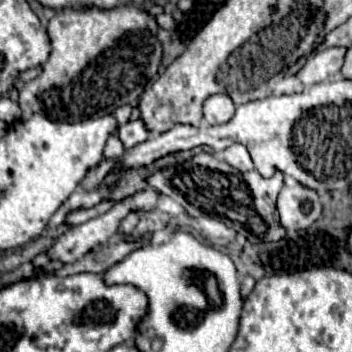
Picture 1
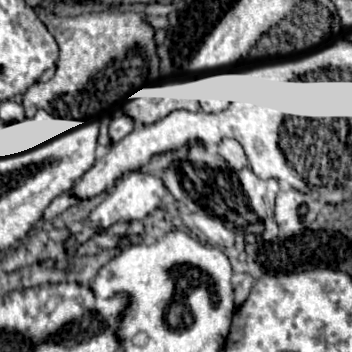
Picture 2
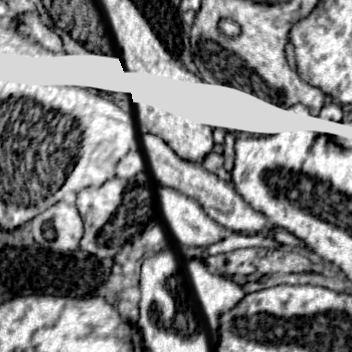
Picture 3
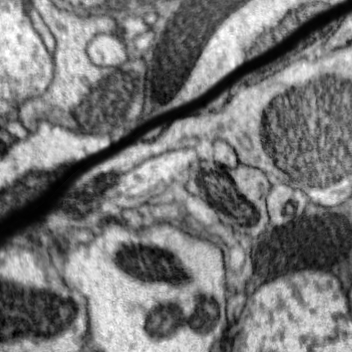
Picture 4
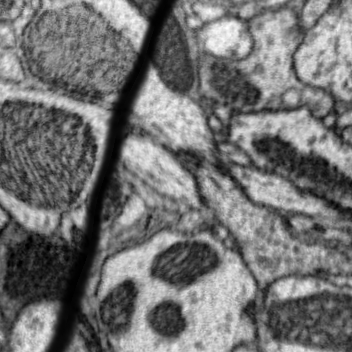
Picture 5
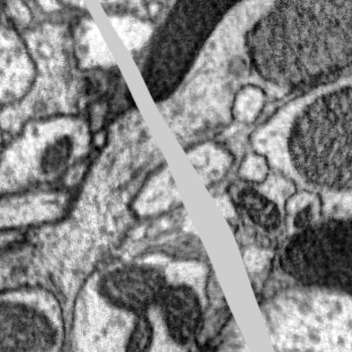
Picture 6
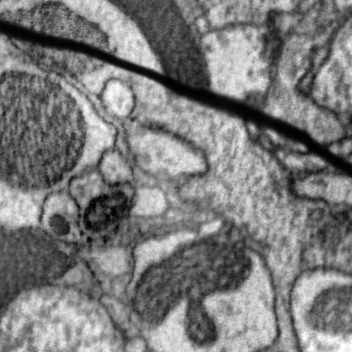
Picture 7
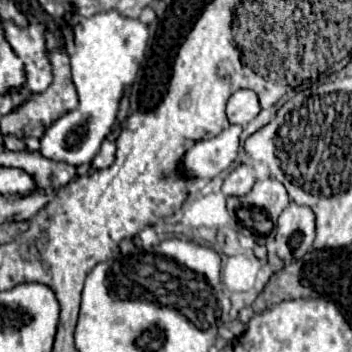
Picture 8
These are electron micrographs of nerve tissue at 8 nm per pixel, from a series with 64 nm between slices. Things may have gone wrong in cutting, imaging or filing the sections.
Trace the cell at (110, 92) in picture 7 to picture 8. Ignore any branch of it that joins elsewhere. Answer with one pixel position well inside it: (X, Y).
(244, 106)

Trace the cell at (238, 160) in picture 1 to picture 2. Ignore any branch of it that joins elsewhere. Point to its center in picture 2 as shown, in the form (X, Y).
(231, 151)

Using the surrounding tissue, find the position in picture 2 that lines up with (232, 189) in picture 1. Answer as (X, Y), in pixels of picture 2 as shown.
(230, 186)

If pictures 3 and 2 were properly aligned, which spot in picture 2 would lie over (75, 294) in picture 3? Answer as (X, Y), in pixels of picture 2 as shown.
(282, 276)

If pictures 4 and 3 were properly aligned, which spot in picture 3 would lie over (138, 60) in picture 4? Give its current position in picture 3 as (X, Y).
(200, 33)

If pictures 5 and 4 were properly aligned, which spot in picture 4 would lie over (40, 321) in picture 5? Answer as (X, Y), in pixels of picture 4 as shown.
(318, 298)

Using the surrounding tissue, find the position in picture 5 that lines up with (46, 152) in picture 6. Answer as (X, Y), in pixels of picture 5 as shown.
(278, 140)

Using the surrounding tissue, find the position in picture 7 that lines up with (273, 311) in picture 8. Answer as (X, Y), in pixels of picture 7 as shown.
(83, 302)

